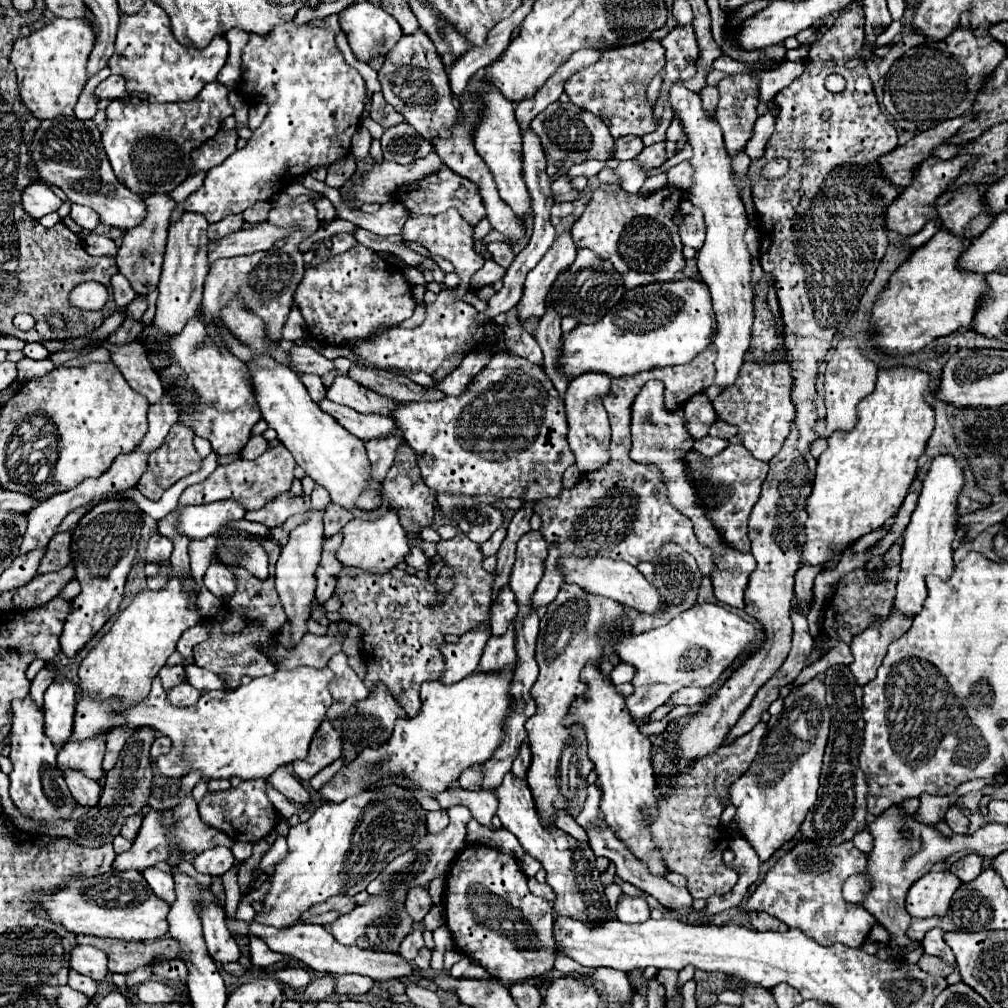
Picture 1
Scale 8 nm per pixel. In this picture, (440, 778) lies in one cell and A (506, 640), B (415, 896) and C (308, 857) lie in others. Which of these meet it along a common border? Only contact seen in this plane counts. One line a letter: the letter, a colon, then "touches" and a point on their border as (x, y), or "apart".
A: touches (496, 669)
B: apart
C: touches (348, 797)

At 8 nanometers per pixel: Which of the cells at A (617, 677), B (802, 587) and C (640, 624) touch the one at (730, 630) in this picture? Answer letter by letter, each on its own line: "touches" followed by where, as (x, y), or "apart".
A: touches (631, 666)
B: apart
C: touches (640, 633)

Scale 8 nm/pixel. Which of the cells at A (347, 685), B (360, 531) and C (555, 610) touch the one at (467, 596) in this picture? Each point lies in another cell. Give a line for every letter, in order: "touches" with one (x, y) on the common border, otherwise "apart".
A: touches (366, 685)
B: touches (369, 571)
C: apart

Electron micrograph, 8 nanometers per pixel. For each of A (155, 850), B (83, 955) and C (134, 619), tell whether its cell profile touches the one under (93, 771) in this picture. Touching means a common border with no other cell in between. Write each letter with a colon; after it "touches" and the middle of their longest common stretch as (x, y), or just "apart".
A: apart
B: apart
C: touches (88, 737)

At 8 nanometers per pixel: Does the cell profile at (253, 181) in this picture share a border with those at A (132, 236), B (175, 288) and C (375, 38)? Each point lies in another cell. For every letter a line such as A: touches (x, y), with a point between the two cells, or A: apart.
A: touches (173, 211)
B: touches (193, 211)
C: touches (339, 23)

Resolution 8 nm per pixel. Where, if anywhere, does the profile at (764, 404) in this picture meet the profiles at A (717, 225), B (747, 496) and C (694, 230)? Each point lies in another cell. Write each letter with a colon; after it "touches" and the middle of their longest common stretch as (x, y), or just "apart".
A: touches (737, 379)
B: touches (752, 454)
C: apart

